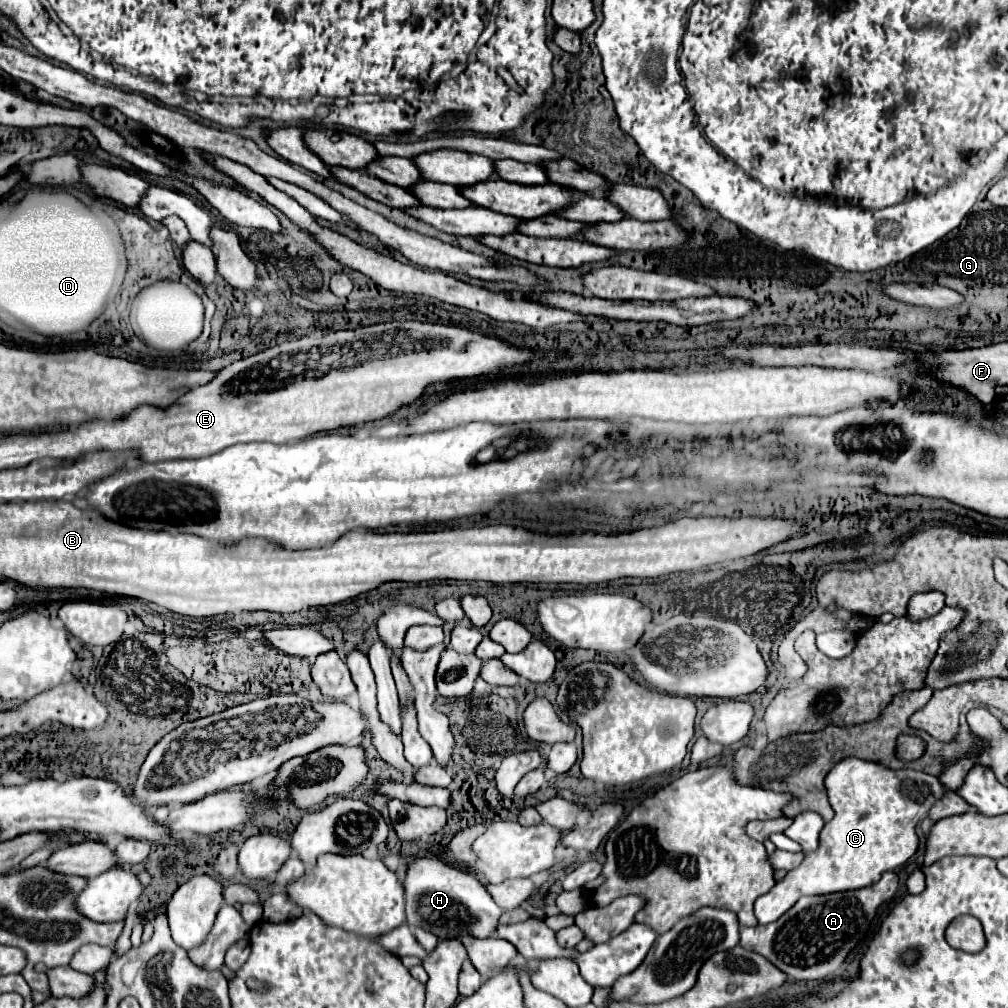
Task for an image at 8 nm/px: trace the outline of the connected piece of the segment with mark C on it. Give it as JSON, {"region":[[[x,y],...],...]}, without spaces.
{"region":[[[847,758],[839,762],[825,778],[825,788],[829,794],[829,802],[835,810],[835,816],[831,822],[827,822],[819,836],[819,850],[813,854],[805,854],[805,862],[793,872],[787,872],[787,876],[777,882],[767,894],[759,896],[755,900],[755,916],[759,924],[771,924],[773,920],[779,920],[801,896],[809,894],[831,894],[831,892],[843,892],[843,890],[857,890],[871,886],[879,882],[881,874],[887,870],[895,870],[903,866],[919,848],[919,838],[915,832],[915,826],[925,814],[931,810],[931,806],[943,798],[947,788],[937,776],[901,768],[891,770],[877,762],[867,762],[859,758]]]}

